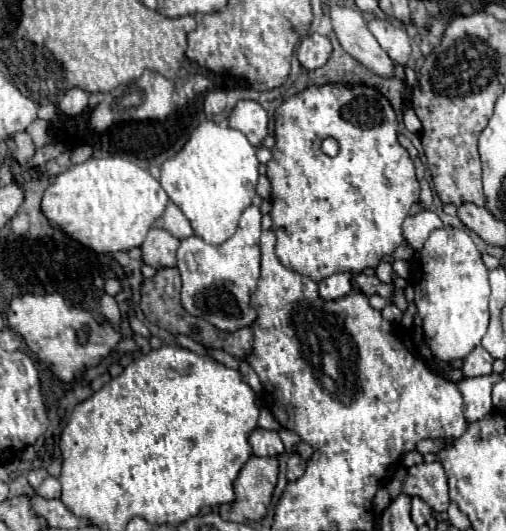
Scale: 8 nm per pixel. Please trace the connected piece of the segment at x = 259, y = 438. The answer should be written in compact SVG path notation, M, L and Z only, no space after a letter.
M255 428L249 436L249 444L251 444L255 456L279 456L285 452L283 440L275 430Z

